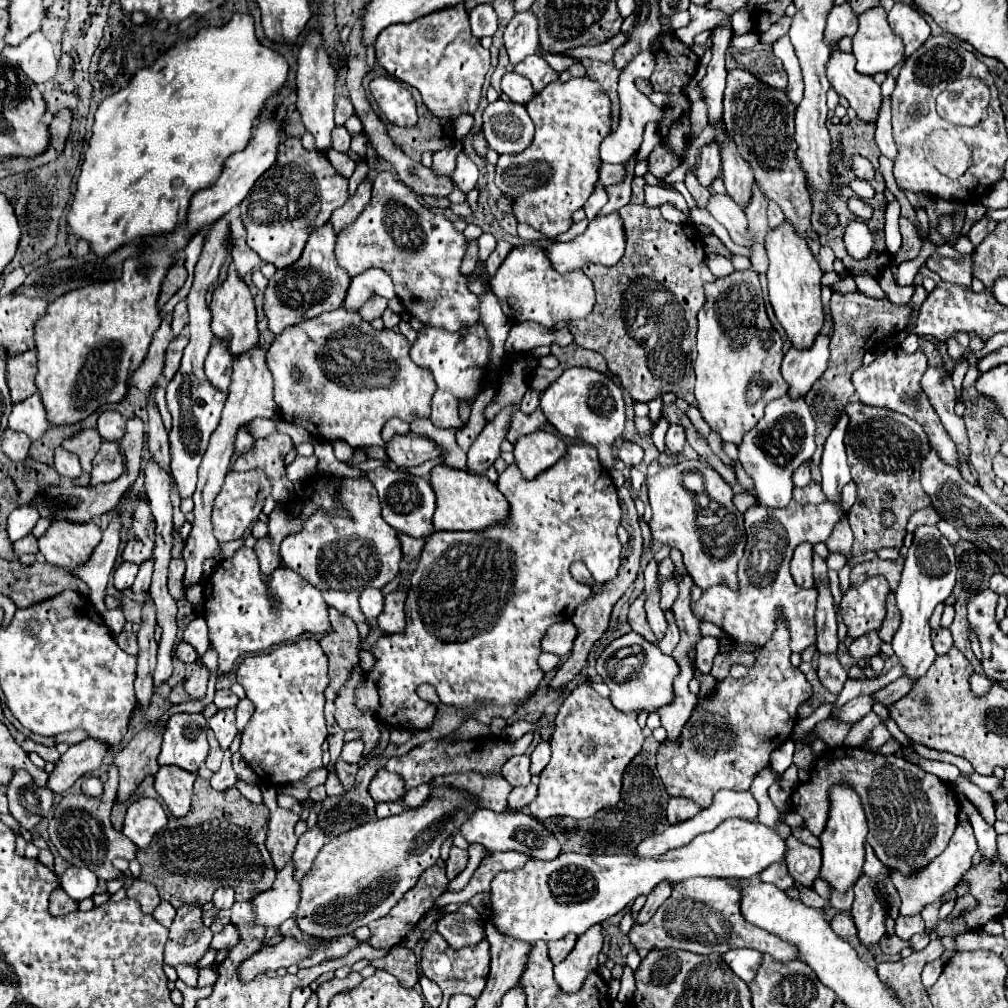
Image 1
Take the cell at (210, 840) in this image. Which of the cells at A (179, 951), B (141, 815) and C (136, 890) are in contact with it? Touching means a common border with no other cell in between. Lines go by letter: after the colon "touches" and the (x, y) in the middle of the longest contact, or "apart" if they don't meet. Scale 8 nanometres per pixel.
A: touches (190, 904)
B: touches (156, 834)
C: touches (153, 886)

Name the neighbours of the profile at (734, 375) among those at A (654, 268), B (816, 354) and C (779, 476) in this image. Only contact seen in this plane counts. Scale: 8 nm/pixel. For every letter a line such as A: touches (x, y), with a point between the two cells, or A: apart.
A: touches (696, 338)
B: touches (783, 376)
C: touches (760, 418)

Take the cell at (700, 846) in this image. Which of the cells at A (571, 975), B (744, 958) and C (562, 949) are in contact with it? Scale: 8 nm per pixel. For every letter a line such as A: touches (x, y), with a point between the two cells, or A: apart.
A: touches (588, 928)
B: apart
C: touches (563, 937)

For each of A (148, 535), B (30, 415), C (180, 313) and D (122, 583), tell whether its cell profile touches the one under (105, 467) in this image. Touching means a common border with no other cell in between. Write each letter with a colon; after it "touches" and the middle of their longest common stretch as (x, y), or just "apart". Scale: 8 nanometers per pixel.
A: apart
B: apart
C: apart
D: apart

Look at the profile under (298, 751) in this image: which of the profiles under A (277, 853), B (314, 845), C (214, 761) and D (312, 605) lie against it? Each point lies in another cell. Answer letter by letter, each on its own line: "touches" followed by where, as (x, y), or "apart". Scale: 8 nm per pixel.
A: touches (268, 784)
B: apart
C: apart
D: touches (290, 640)

